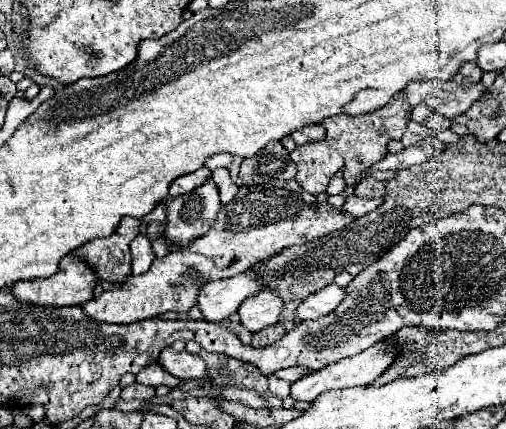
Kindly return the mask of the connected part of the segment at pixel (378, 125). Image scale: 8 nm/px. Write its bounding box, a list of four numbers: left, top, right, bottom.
[289,80,481,194]

